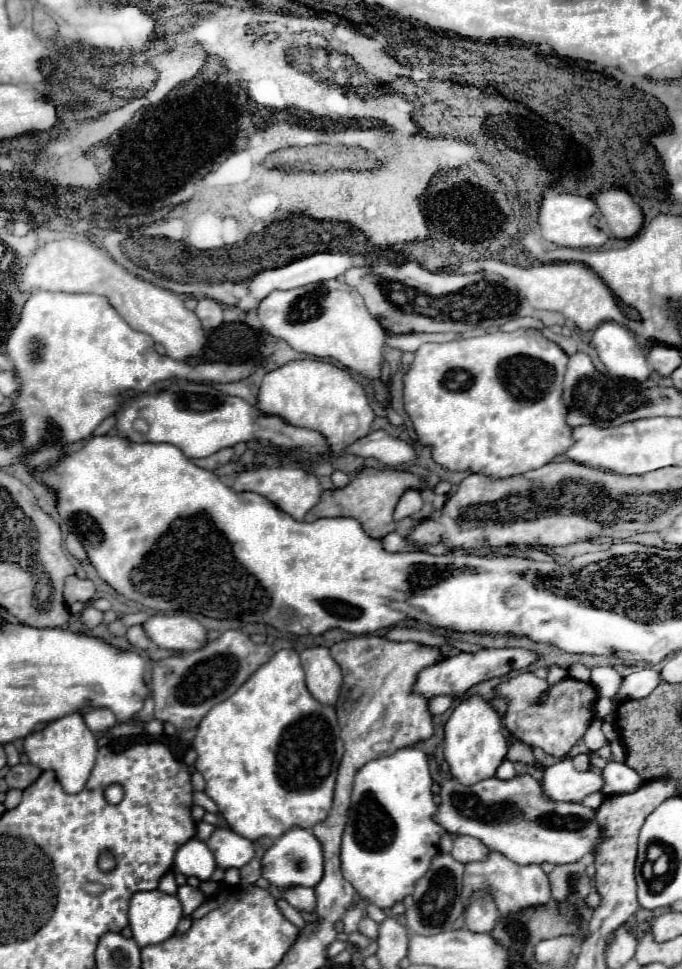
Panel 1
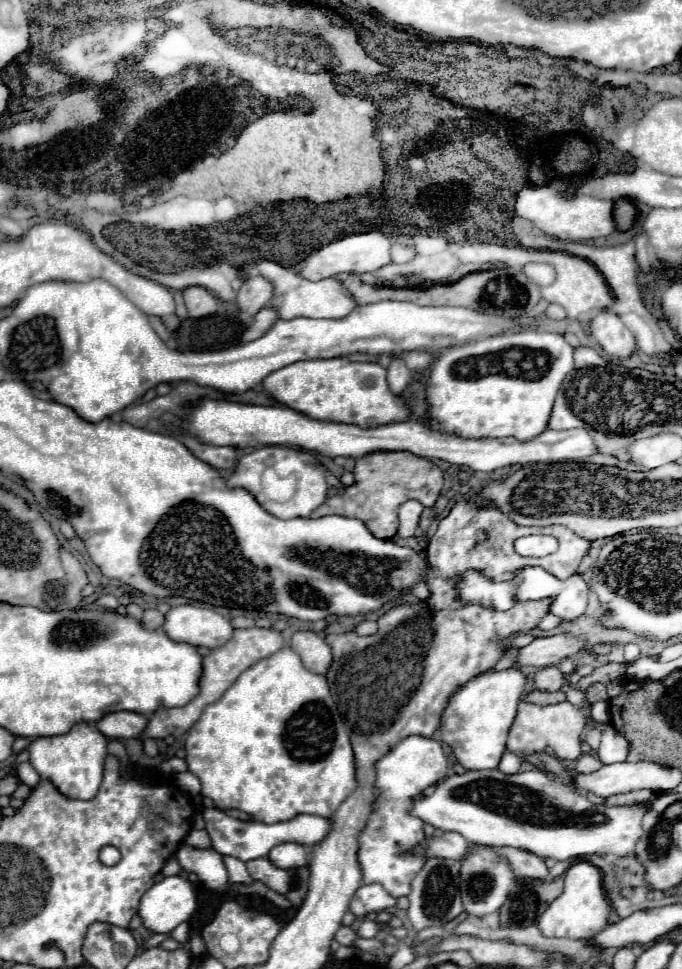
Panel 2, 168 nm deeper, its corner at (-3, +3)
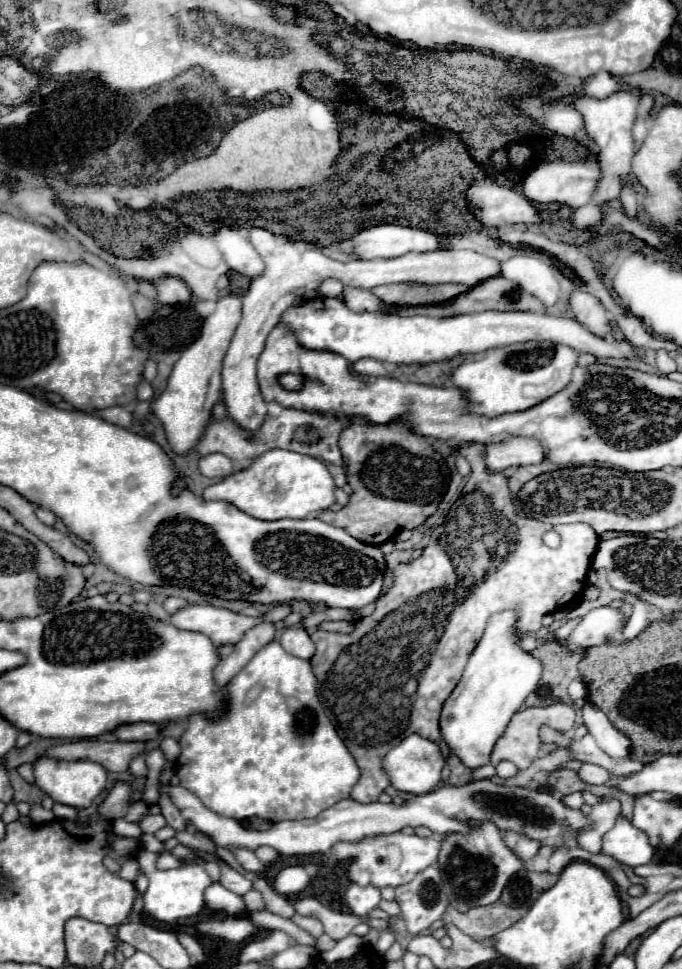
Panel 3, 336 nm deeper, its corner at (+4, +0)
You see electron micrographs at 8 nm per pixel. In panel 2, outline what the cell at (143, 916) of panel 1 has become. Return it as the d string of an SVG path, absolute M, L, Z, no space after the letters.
M182 875L164 877L140 901L140 917L154 933L168 933L198 909L196 887Z

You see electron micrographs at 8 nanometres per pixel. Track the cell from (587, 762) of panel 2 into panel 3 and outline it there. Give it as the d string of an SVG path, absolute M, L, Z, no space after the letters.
M583 762L581 768L577 770L579 778L587 784L605 784L609 780L609 772L597 764L589 764L589 762Z

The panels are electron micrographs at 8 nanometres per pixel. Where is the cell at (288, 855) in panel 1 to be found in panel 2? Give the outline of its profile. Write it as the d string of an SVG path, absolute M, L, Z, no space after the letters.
M284 843L274 847L268 853L268 859L280 867L280 869L294 869L294 867L304 867L308 865L308 857L306 857L306 847L298 845L298 843Z

